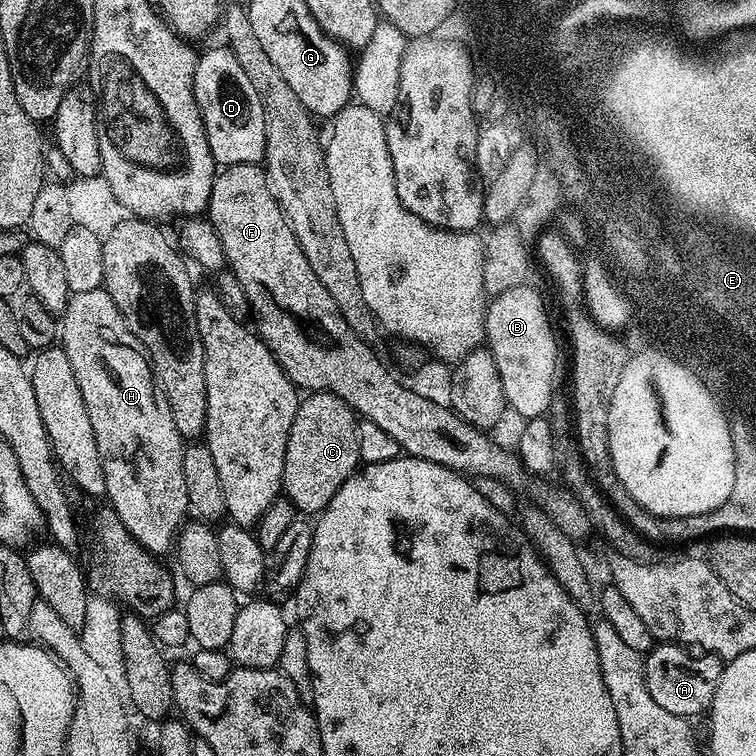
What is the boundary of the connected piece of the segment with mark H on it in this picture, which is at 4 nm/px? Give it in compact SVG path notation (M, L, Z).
M102 286L94 290L82 290L74 292L68 299L68 305L62 317L62 323L58 328L58 340L64 349L66 358L70 358L70 366L74 370L74 378L78 378L78 390L82 390L82 402L86 402L86 414L90 414L90 426L94 426L94 442L98 442L98 454L102 458L102 470L106 474L106 500L107 503L122 518L122 526L130 530L130 534L143 546L147 552L161 554L171 553L180 535L180 529L186 523L184 515L189 514L187 490L182 472L185 437L174 426L174 418L170 414L170 406L164 397L164 391L157 385L156 378L152 374L152 364L148 361L148 352L140 344L138 337L130 330L130 326L122 318L118 306L114 306L114 298Z

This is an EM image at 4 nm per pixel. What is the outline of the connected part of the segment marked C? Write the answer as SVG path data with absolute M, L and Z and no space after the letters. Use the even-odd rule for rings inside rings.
M308 392L301 399L298 410L294 414L294 422L288 431L286 442L286 462L284 463L284 482L282 492L286 499L296 507L297 513L319 514L334 498L334 494L352 476L362 461L358 454L358 417L352 407L332 392Z

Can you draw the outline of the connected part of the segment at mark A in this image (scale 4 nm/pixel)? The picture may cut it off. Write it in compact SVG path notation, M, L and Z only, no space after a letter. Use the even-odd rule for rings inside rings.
M676 642L657 643L652 651L644 656L644 681L646 682L646 692L650 694L650 698L654 698L654 702L658 702L658 706L662 706L662 710L675 716L693 718L692 716L700 716L703 712L705 715L711 709L714 694L718 690L718 682L722 678L725 661L721 660L719 656L711 654L691 656L688 652L691 651L685 650Z

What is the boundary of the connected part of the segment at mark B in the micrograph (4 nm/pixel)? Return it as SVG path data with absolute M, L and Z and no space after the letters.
M528 287L511 288L491 297L484 313L486 347L498 366L507 407L525 418L549 411L552 387L556 384L556 336L543 298Z

